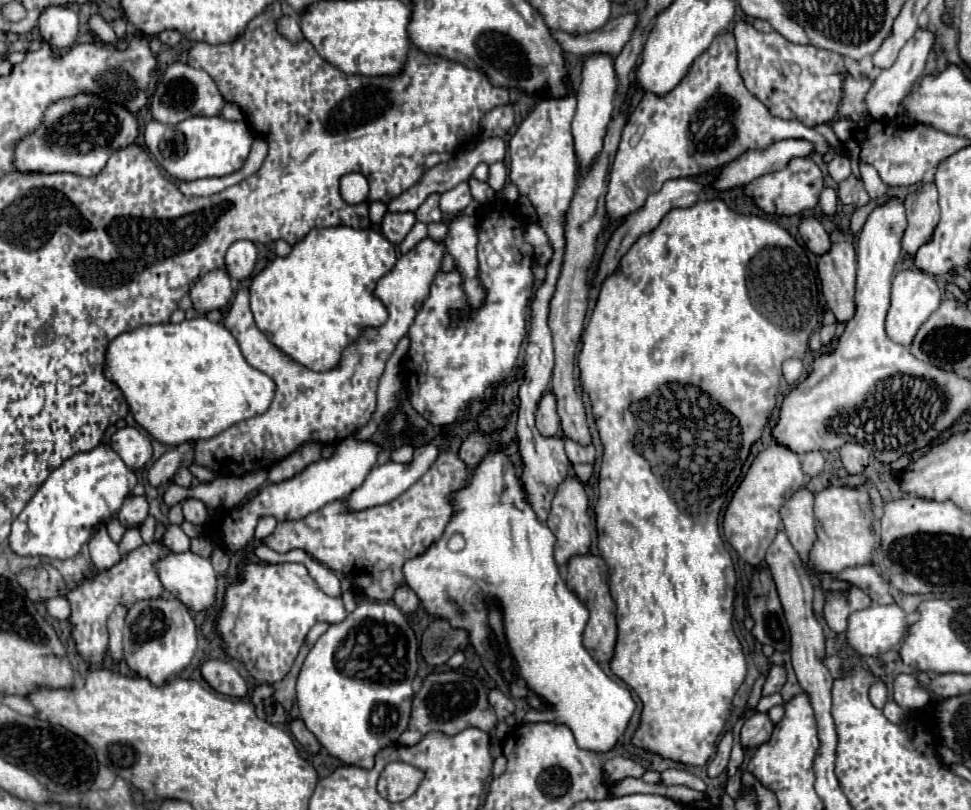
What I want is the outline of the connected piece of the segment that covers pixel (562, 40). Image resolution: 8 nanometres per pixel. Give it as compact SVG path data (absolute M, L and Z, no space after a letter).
M624 14L624 16L610 20L604 28L596 32L568 34L562 30L554 30L552 36L560 44L560 48L570 54L588 56L596 52L606 52L606 54L618 56L634 28L636 28L636 14Z

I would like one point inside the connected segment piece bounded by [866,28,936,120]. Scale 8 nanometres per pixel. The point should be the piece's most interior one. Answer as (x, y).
(891, 85)

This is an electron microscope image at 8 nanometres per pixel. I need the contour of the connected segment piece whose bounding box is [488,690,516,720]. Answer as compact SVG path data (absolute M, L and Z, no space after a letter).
M492 690L490 694L488 694L488 700L490 700L490 704L492 704L492 708L496 710L496 714L498 714L498 718L500 720L504 720L506 716L510 716L510 714L514 714L514 702L510 700L510 698L506 698L500 690Z

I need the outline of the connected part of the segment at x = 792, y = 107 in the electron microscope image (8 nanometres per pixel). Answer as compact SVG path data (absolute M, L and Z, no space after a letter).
M736 22L734 36L738 44L738 70L744 84L774 116L798 120L810 128L836 120L842 74L846 72L840 54L810 44L792 44L778 32L762 34L748 22Z

